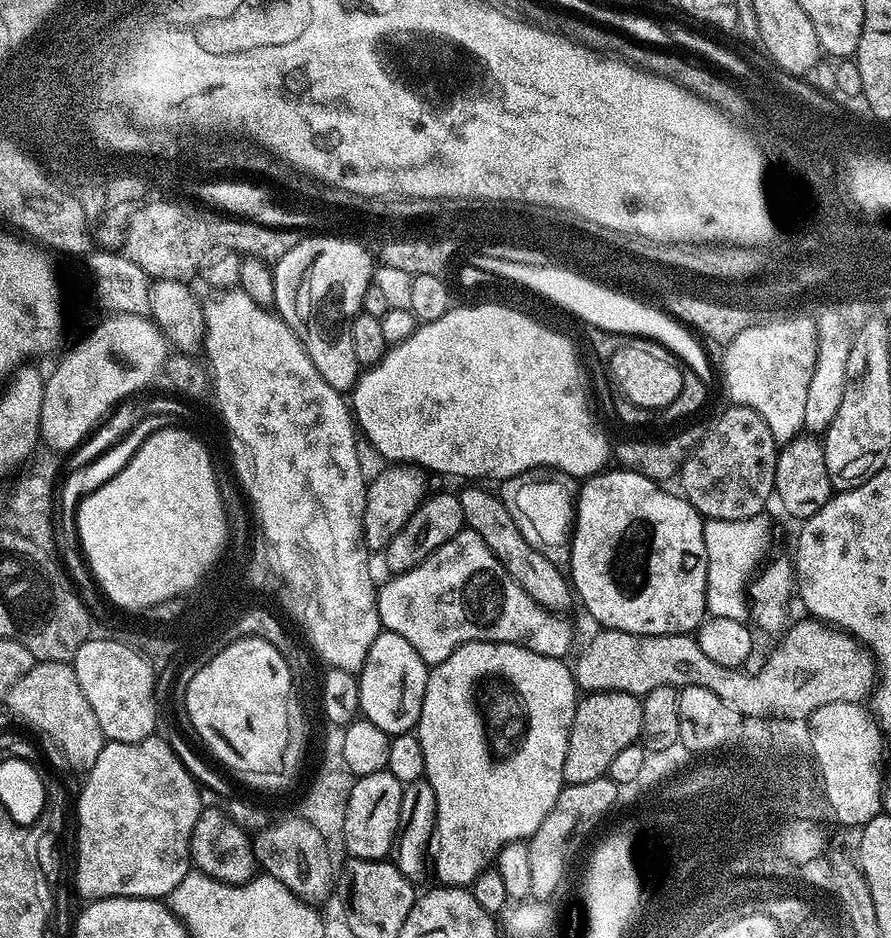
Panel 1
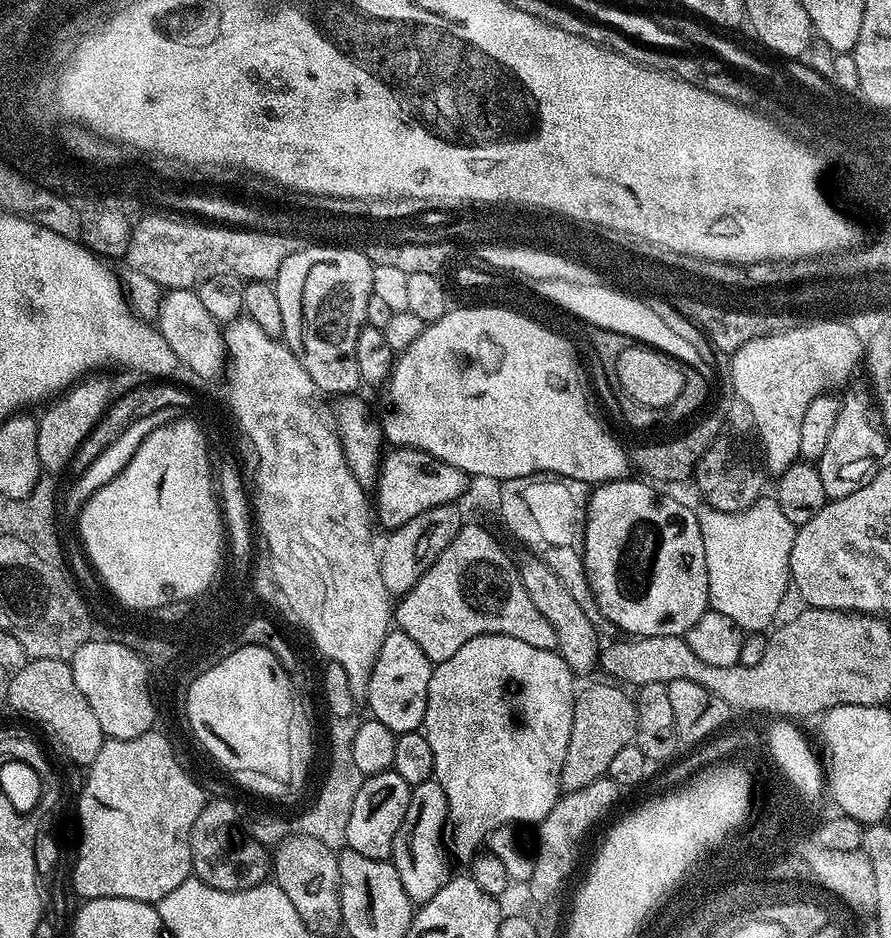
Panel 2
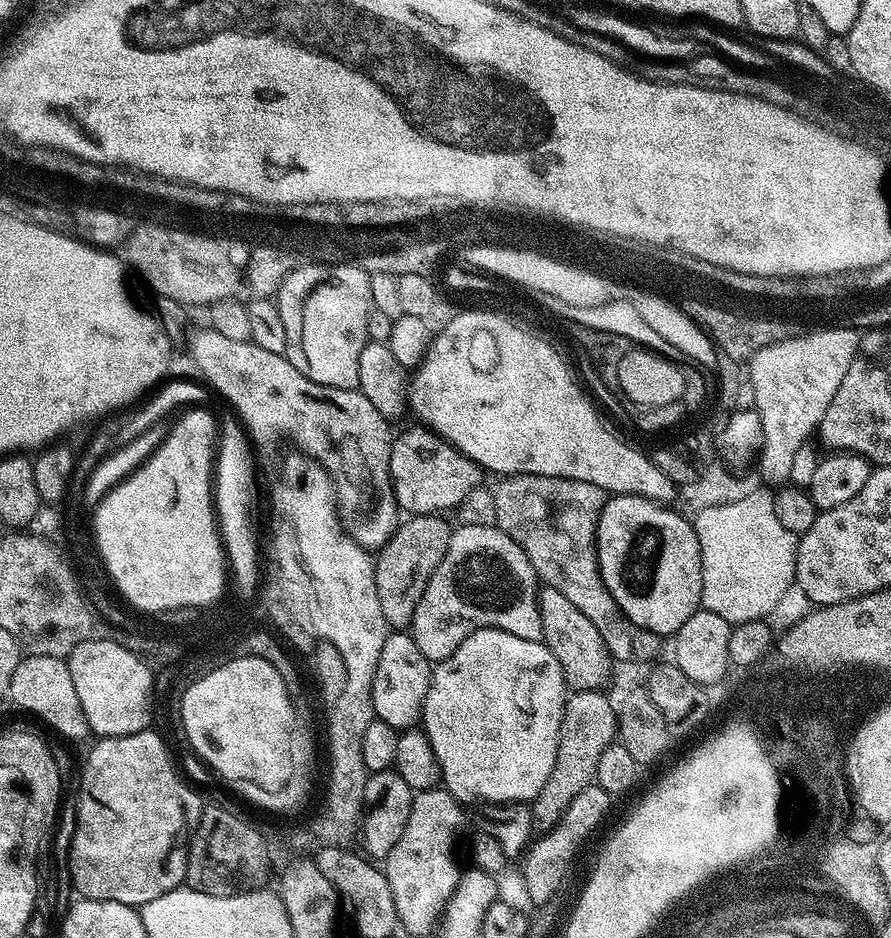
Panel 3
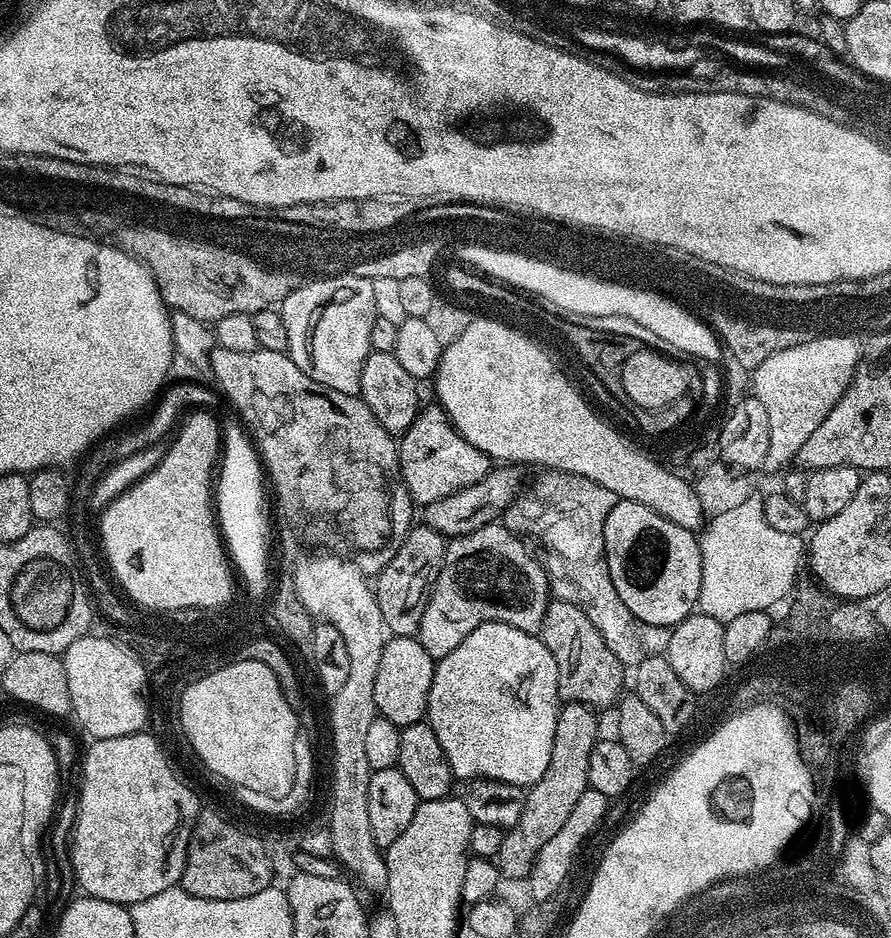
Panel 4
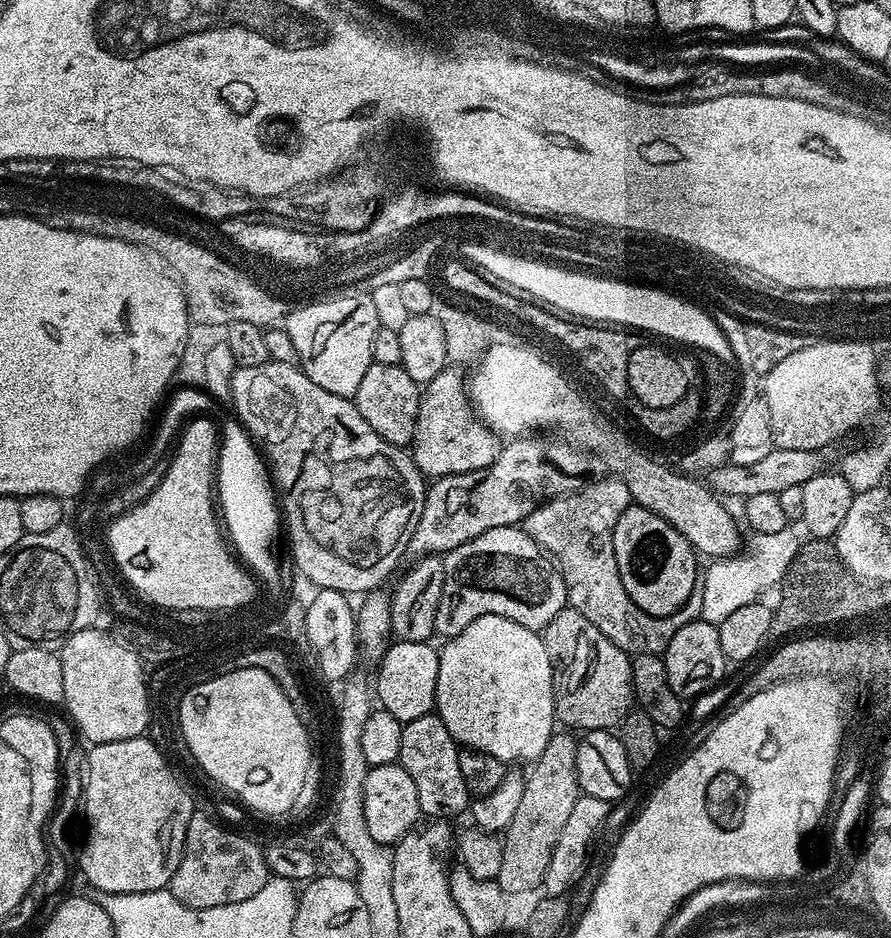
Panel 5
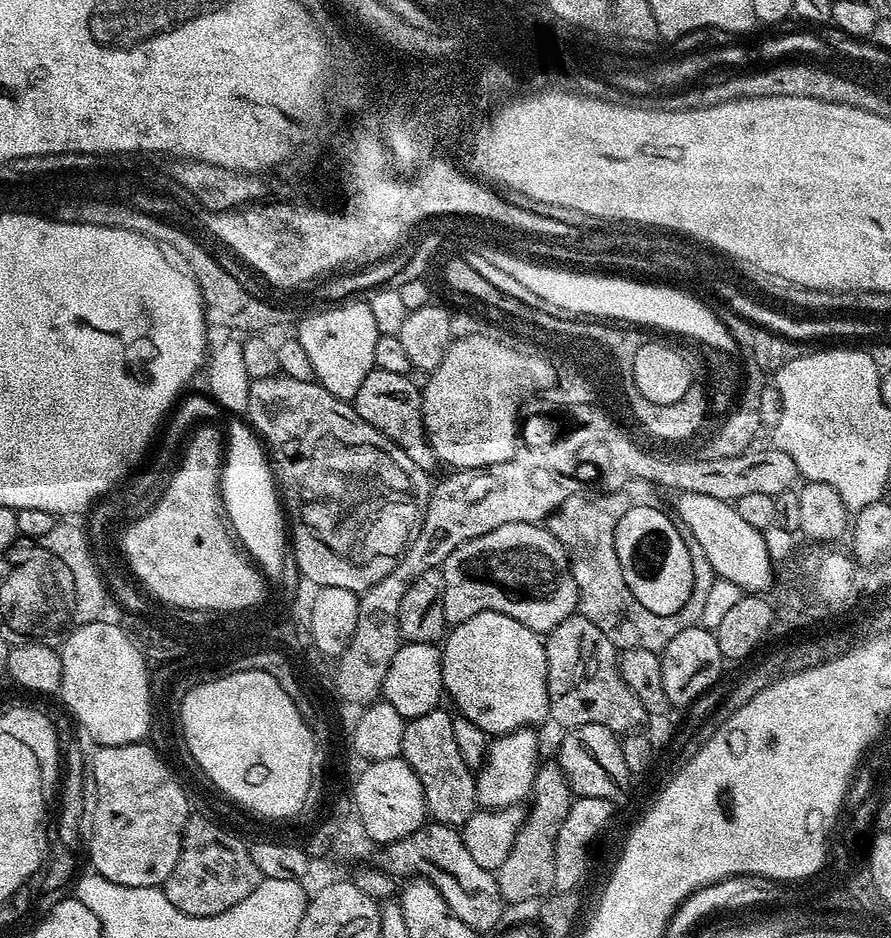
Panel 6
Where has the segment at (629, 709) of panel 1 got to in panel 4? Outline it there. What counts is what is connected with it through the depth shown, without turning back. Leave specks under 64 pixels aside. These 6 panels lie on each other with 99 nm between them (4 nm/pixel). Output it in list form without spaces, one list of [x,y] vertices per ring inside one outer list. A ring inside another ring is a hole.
[[[565,703],[558,714],[558,726],[554,730],[554,750],[550,750],[550,766],[536,784],[527,789],[522,816],[516,825],[504,833],[500,847],[498,867],[503,879],[522,879],[530,874],[538,850],[562,830],[566,818],[574,811],[578,798],[588,787],[590,754],[598,739],[596,733],[597,713],[584,704]]]

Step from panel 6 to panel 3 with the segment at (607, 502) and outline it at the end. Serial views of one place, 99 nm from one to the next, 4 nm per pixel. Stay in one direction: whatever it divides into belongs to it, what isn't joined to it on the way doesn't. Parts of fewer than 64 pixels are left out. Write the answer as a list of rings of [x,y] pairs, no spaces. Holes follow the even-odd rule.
[[[520,473],[517,476],[497,479],[497,481],[496,489],[492,492],[492,504],[496,507],[495,527],[501,528],[508,537],[522,546],[523,552],[535,568],[537,577],[547,587],[561,591],[590,622],[594,623],[614,660],[642,663],[655,661],[658,658],[656,656],[660,650],[662,638],[630,622],[602,582],[600,567],[597,564],[595,537],[598,518],[608,499],[608,494],[593,483],[563,479],[561,476]]]

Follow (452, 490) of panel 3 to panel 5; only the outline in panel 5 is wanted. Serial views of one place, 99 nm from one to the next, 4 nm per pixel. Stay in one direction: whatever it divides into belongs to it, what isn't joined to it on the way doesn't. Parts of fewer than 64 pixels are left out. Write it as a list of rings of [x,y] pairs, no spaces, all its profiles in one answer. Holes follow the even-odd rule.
[[[456,366],[444,368],[438,378],[423,385],[420,394],[420,409],[410,455],[416,462],[416,469],[425,478],[482,470],[490,466],[494,458],[498,458],[502,447],[497,433],[476,415],[468,395],[465,373],[463,376],[459,370]]]

